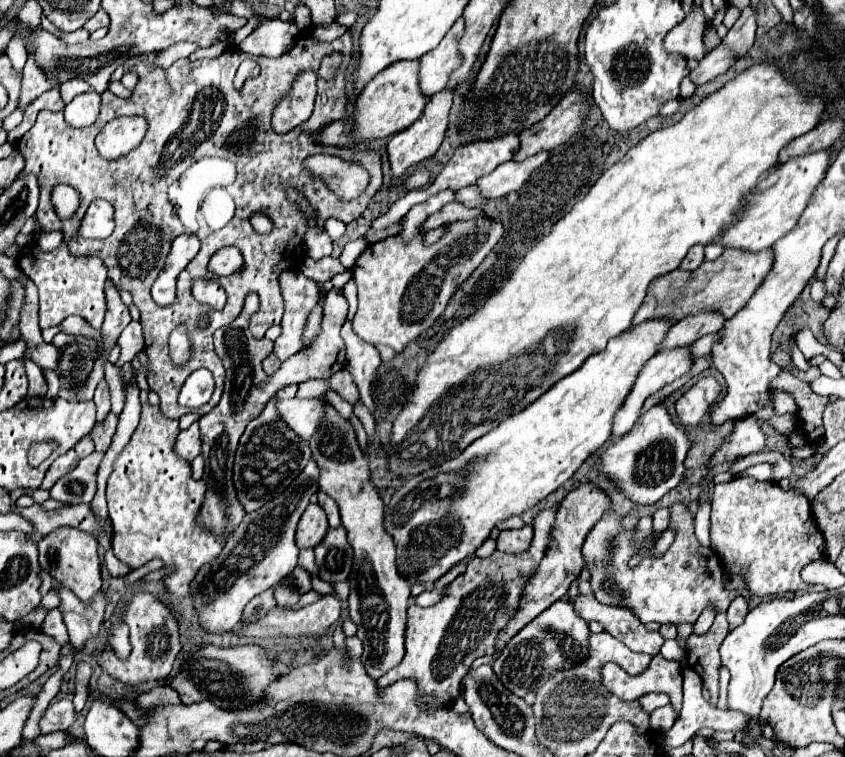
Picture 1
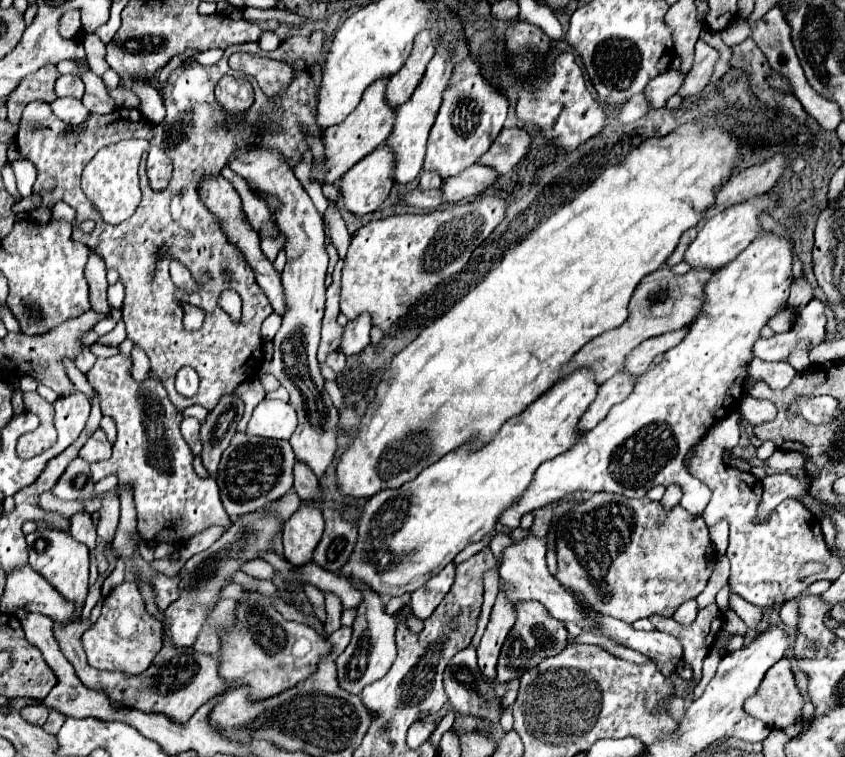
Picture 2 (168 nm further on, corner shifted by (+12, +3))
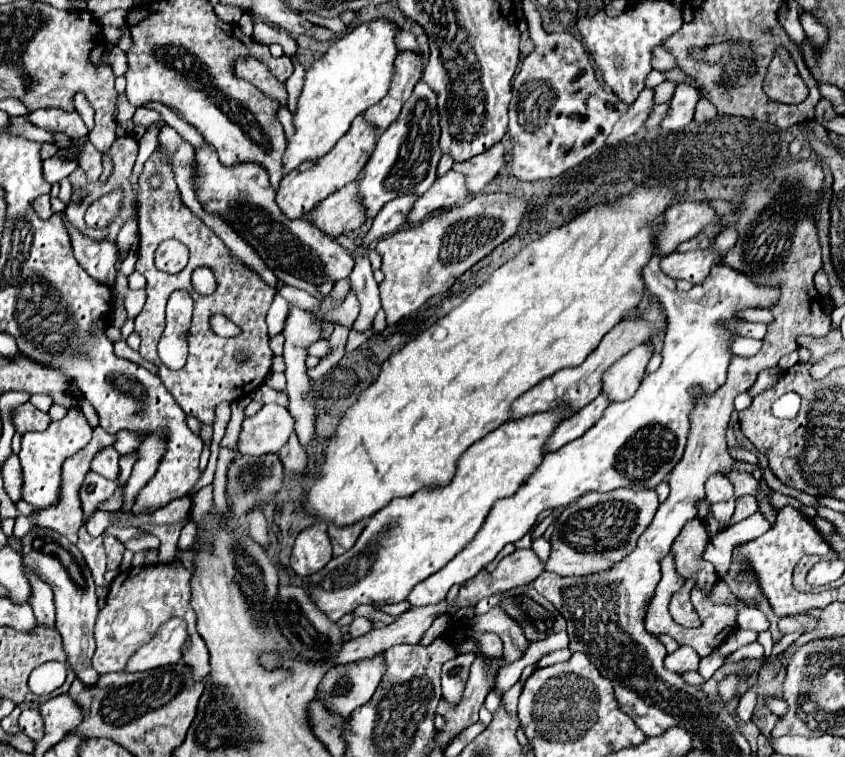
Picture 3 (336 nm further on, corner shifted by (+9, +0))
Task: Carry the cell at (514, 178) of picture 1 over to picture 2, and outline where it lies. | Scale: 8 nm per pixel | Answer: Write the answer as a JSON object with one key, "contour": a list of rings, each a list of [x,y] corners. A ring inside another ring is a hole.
{"contour":[[[477,164],[471,166],[469,170],[457,174],[455,178],[447,178],[443,186],[443,198],[445,202],[459,202],[469,196],[479,196],[483,194],[489,186],[497,182],[497,172],[489,166]]]}

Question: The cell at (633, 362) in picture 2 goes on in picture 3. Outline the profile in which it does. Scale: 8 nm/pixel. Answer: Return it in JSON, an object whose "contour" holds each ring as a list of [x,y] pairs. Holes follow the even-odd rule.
{"contour":[[[638,345],[606,369],[606,373],[602,375],[602,393],[610,403],[626,401],[636,393],[652,351],[654,349],[650,345]]]}

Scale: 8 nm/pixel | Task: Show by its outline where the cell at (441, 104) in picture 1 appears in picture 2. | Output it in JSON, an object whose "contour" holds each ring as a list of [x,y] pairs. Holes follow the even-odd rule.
{"contour":[[[387,144],[377,146],[371,154],[367,154],[363,160],[359,160],[341,180],[341,194],[345,200],[345,208],[351,210],[353,214],[375,212],[391,192],[395,166],[397,166],[397,156],[393,154],[393,150]]]}

